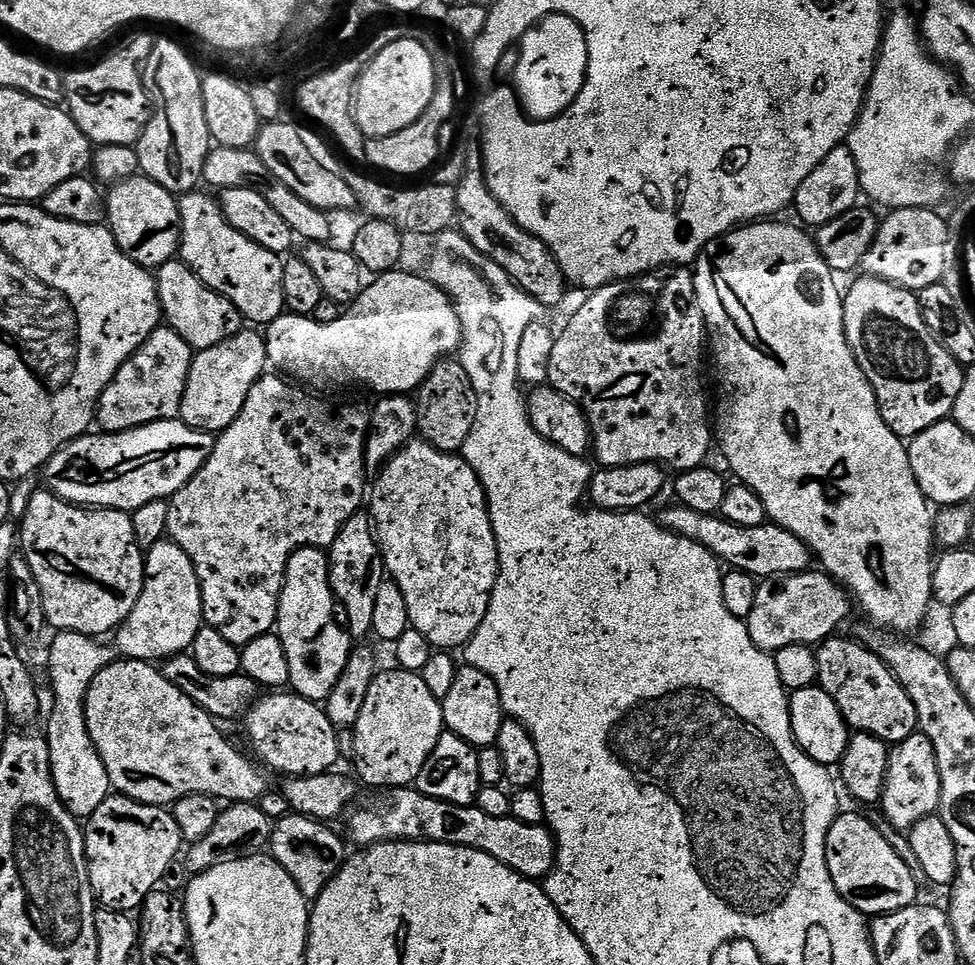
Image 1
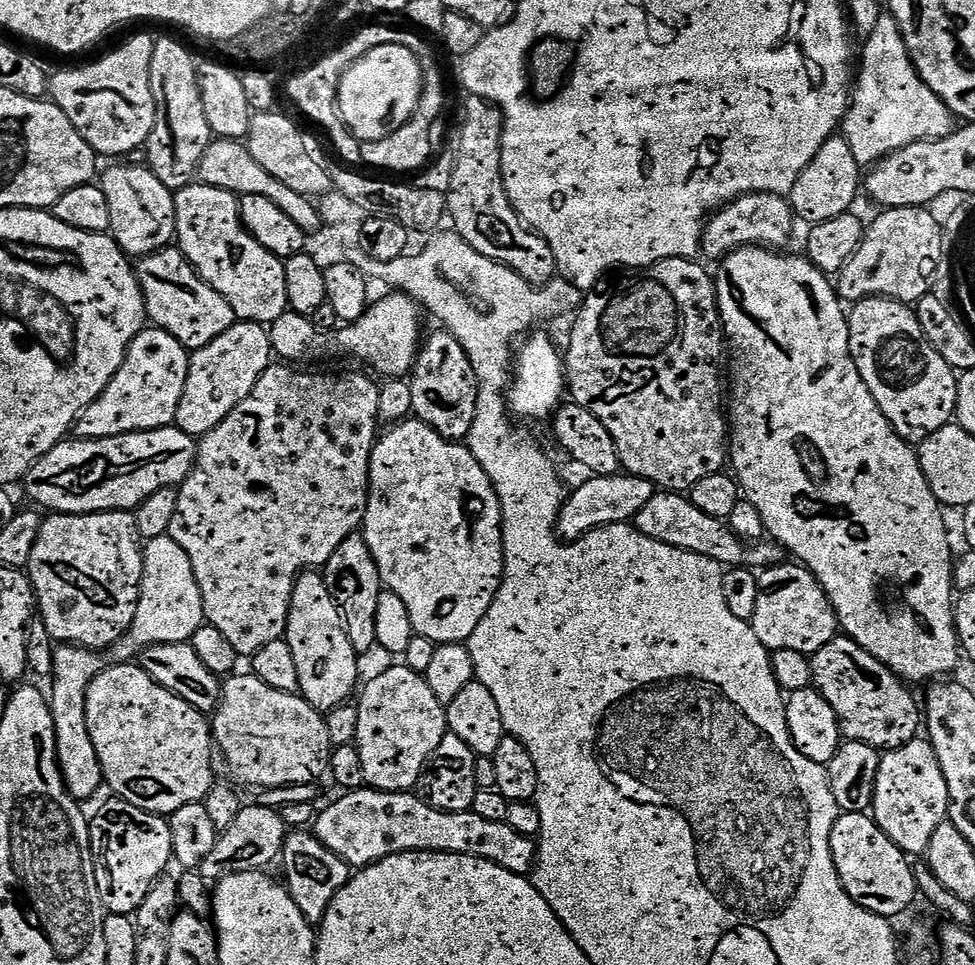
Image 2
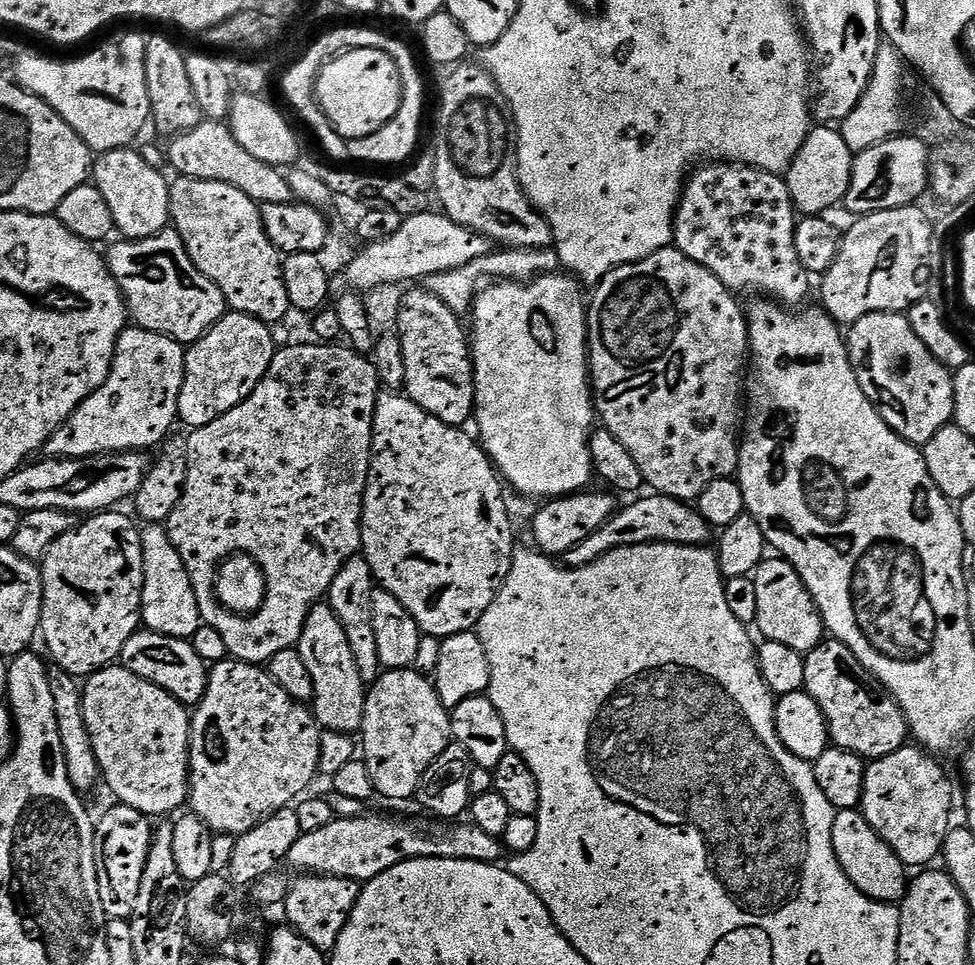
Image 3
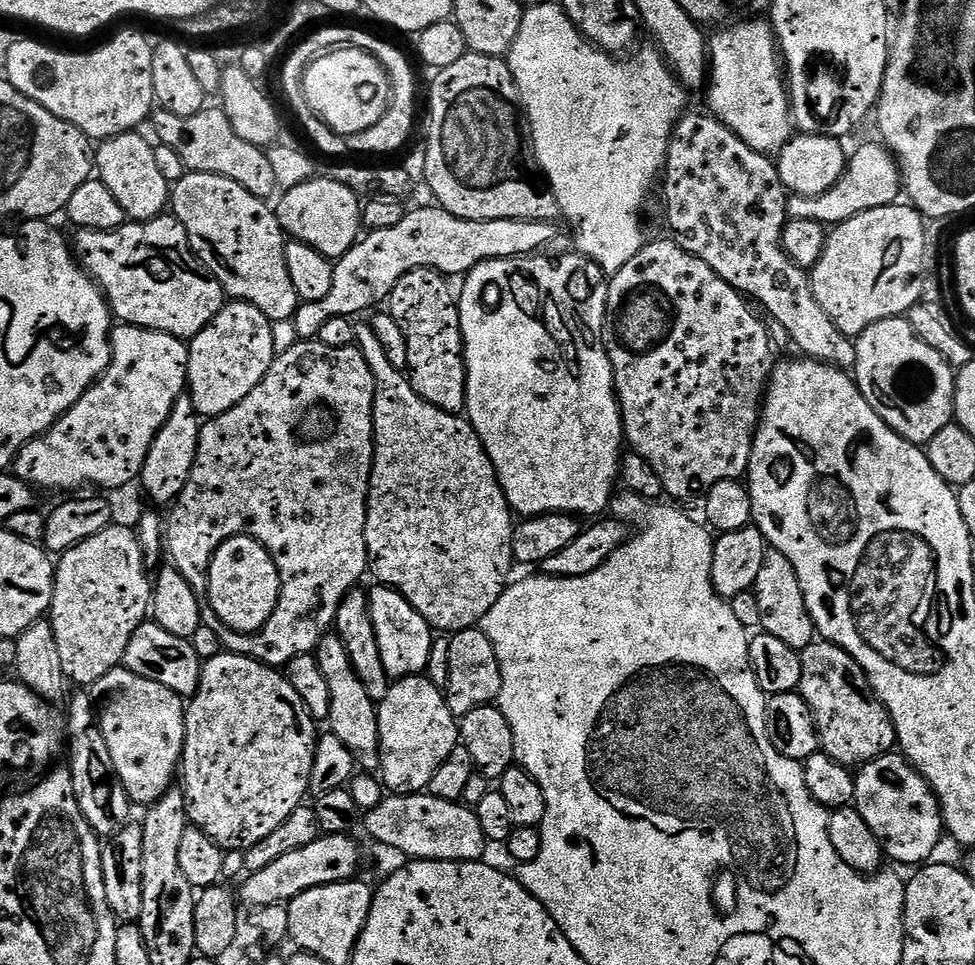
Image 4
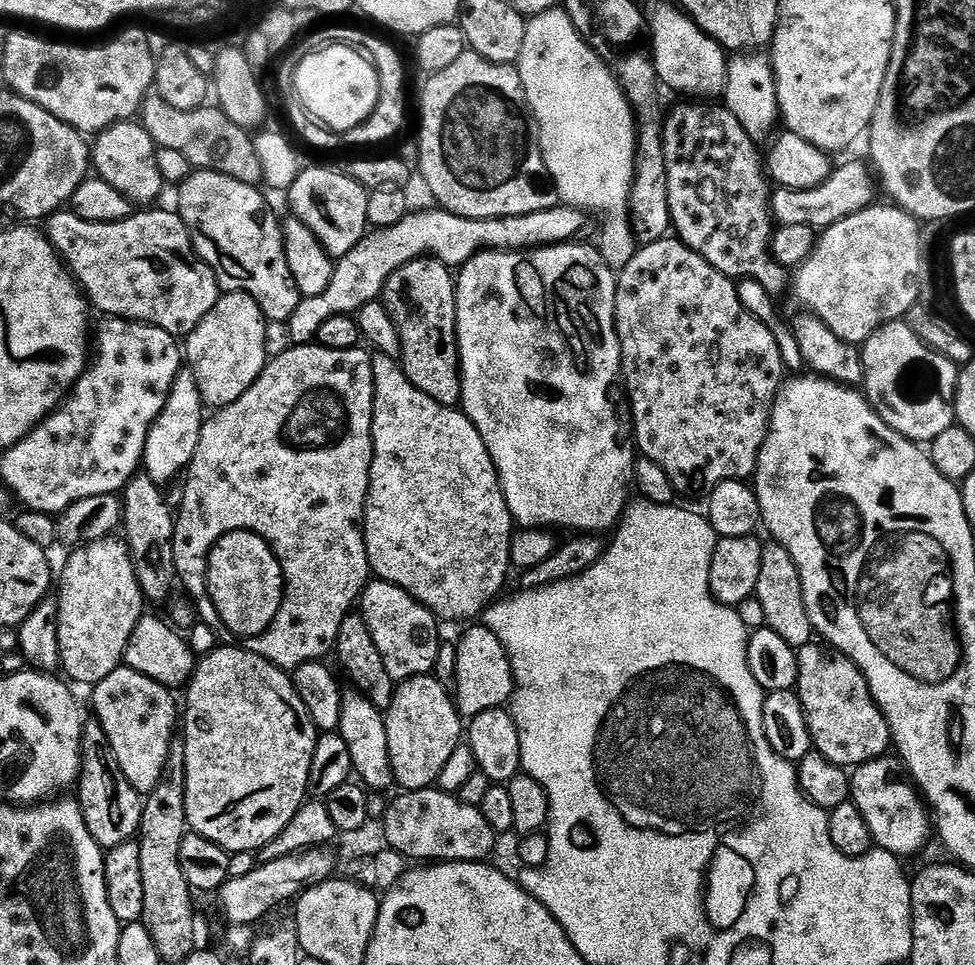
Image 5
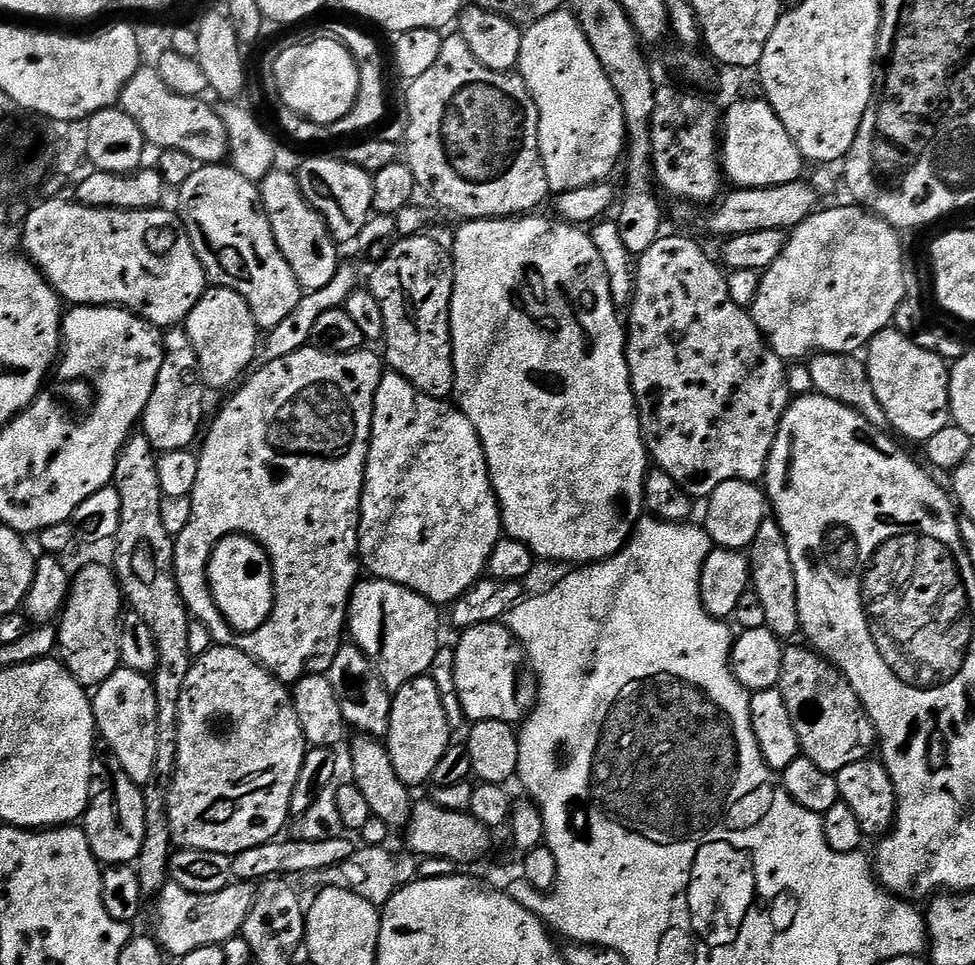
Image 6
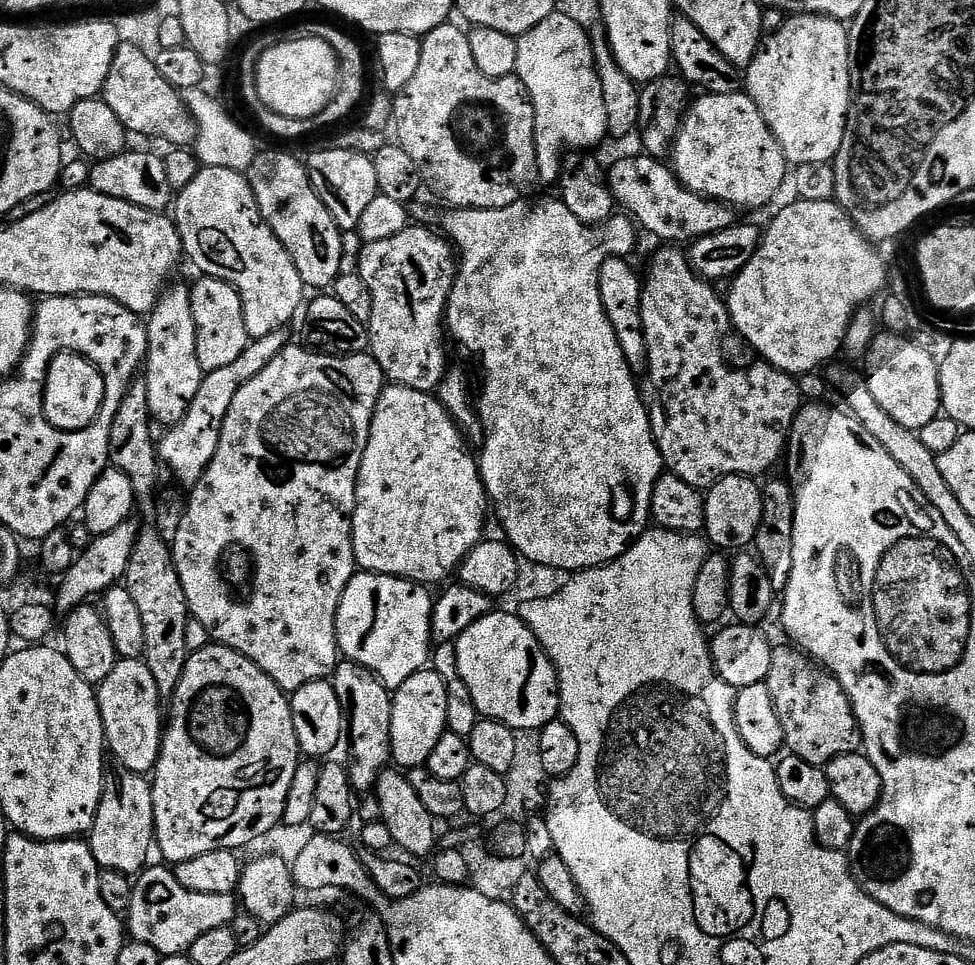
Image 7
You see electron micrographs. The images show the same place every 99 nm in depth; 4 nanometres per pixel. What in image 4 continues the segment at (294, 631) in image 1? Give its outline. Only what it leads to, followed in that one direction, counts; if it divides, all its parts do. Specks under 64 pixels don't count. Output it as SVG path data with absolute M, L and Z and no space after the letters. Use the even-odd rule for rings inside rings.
M329 634L322 637L314 655L318 662L318 670L322 670L322 678L326 678L326 687L330 690L330 714L326 724L327 727L332 727L329 728L331 735L346 742L346 746L365 773L375 773L380 767L377 701L372 700L370 694L366 694L366 686L362 686L350 662L350 654L346 654L346 646L339 636Z

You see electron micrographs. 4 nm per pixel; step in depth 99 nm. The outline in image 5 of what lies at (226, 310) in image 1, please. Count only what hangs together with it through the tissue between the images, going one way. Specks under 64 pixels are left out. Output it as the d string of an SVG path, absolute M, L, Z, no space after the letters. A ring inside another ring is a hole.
M61 210L53 212L47 217L46 235L52 247L55 248L57 256L64 261L69 272L72 273L73 280L82 289L83 295L90 301L91 307L96 308L108 318L119 318L121 320L138 320L141 324L152 324L155 328L166 330L169 334L177 338L186 338L198 326L198 322L202 322L202 318L206 318L206 314L210 314L210 310L214 310L214 306L220 301L222 289L220 283L216 281L214 270L210 270L210 266L204 260L201 260L196 254L196 247L192 245L190 234L186 230L186 226L182 222L179 211L172 212L148 212L152 210L136 210L131 216L118 222L106 222L105 224L91 224L82 218L78 218L71 210Z

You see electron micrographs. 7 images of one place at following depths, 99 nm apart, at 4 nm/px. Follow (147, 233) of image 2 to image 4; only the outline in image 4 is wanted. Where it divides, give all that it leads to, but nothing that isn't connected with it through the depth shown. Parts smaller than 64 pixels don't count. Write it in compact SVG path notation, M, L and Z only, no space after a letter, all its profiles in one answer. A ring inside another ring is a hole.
M139 131L123 132L103 141L94 152L94 168L98 178L114 194L118 206L122 206L129 221L153 220L161 215L170 204L170 180L160 169L160 160L152 149L153 141L139 136Z

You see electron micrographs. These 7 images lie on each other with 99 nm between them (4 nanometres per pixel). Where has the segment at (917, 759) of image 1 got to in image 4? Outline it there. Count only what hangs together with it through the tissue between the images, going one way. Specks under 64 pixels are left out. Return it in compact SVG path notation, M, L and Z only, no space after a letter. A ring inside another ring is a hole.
M900 754L880 756L876 760L863 765L855 773L856 798L854 807L862 814L866 826L880 839L880 846L889 861L897 860L900 864L923 866L933 859L940 839L945 839L944 814L940 809L940 798L936 791L926 782L921 772L917 772Z

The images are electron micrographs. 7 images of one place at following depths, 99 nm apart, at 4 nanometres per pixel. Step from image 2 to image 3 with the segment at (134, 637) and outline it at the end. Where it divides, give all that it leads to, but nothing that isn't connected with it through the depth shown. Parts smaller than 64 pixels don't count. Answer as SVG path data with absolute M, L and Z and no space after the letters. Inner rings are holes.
M164 524L147 525L140 533L142 558L144 559L144 589L140 603L140 618L149 632L157 632L170 638L192 638L202 625L200 607L190 574L182 562L182 554L170 542L170 534Z

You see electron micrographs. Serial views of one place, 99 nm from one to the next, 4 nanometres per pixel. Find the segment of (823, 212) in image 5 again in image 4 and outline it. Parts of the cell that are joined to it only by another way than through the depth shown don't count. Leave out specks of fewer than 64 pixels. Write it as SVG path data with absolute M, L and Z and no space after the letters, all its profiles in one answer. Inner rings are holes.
M883 143L864 144L851 153L848 167L837 184L821 196L788 197L788 219L806 218L825 226L844 224L850 218L866 210L878 210L882 206L897 203L902 196L902 177L895 156Z

